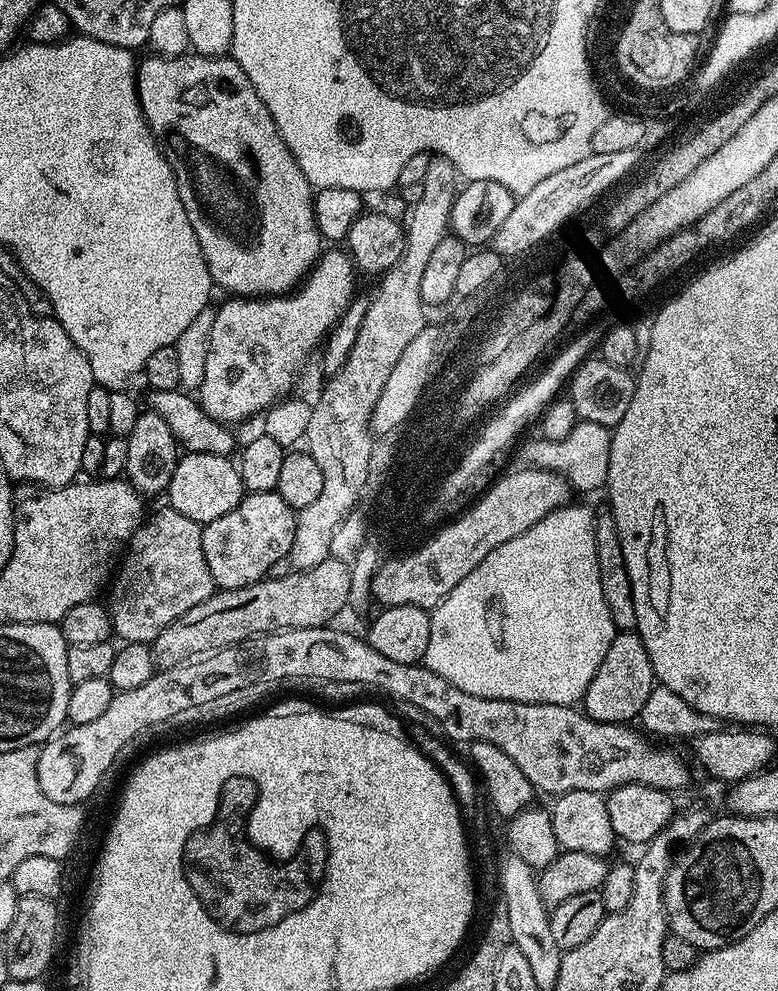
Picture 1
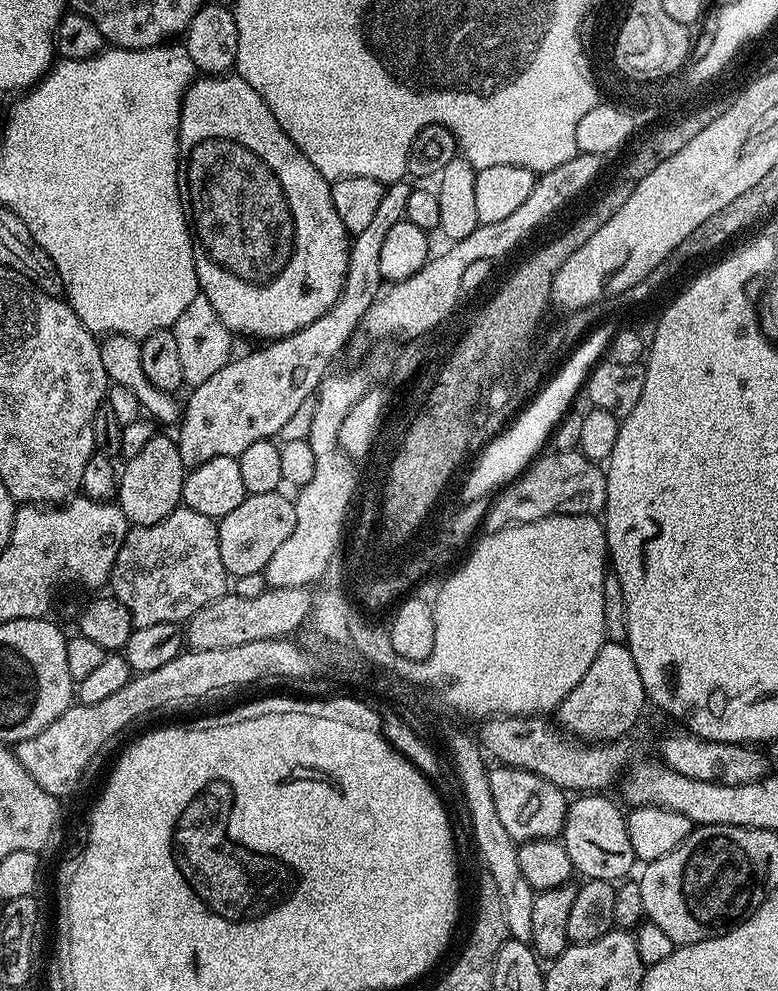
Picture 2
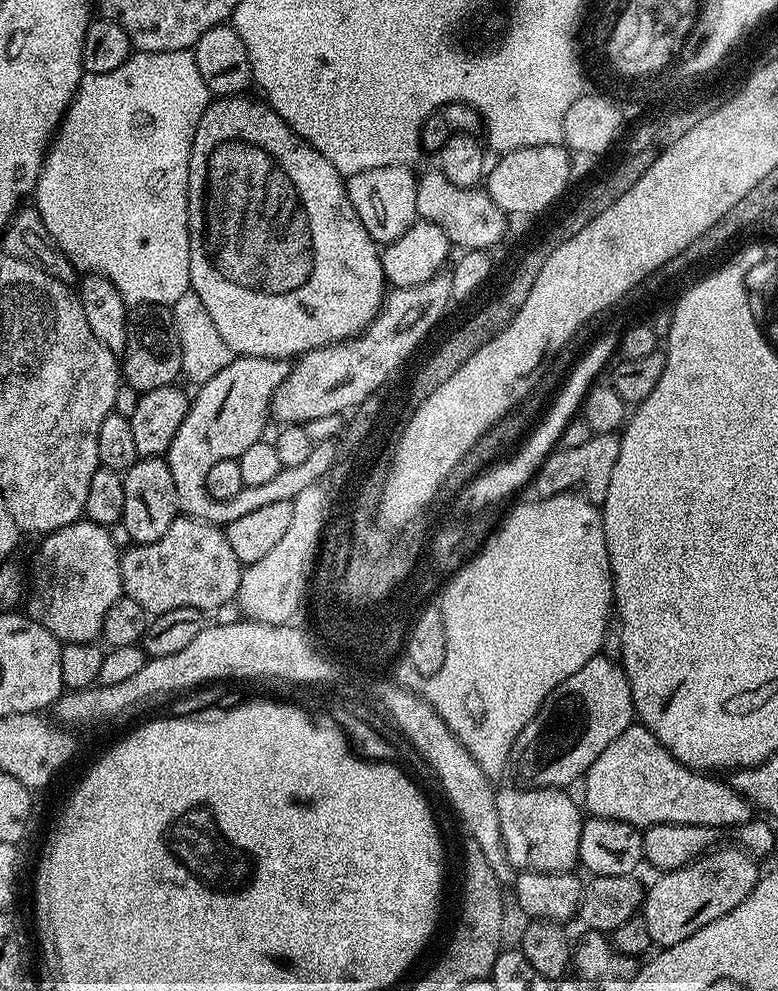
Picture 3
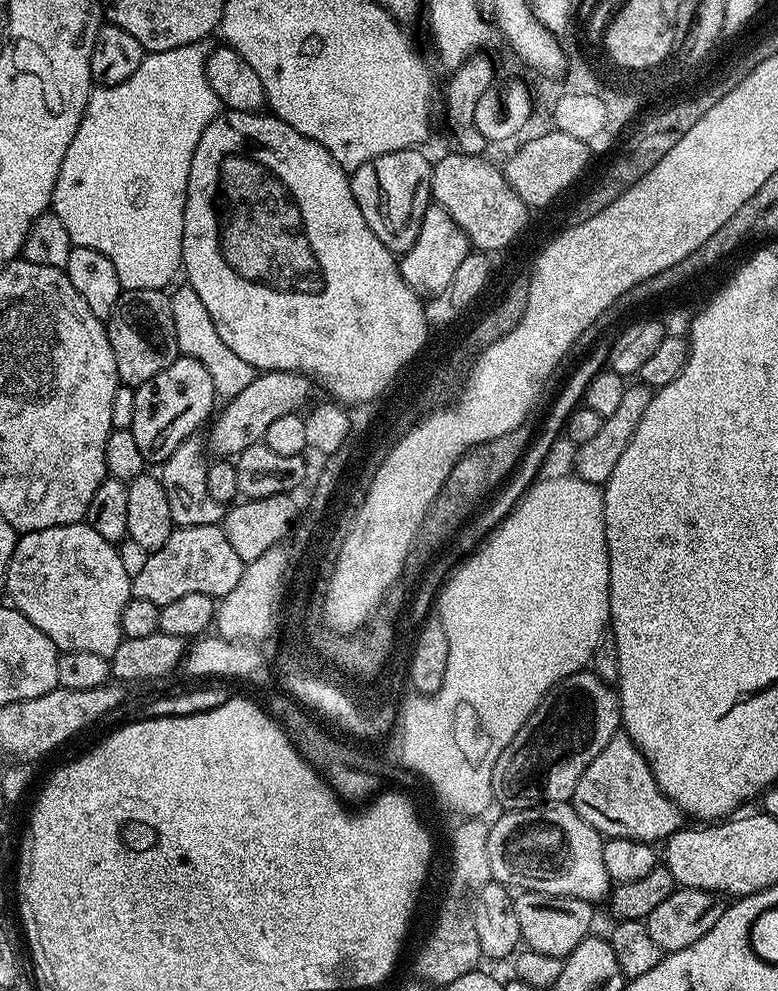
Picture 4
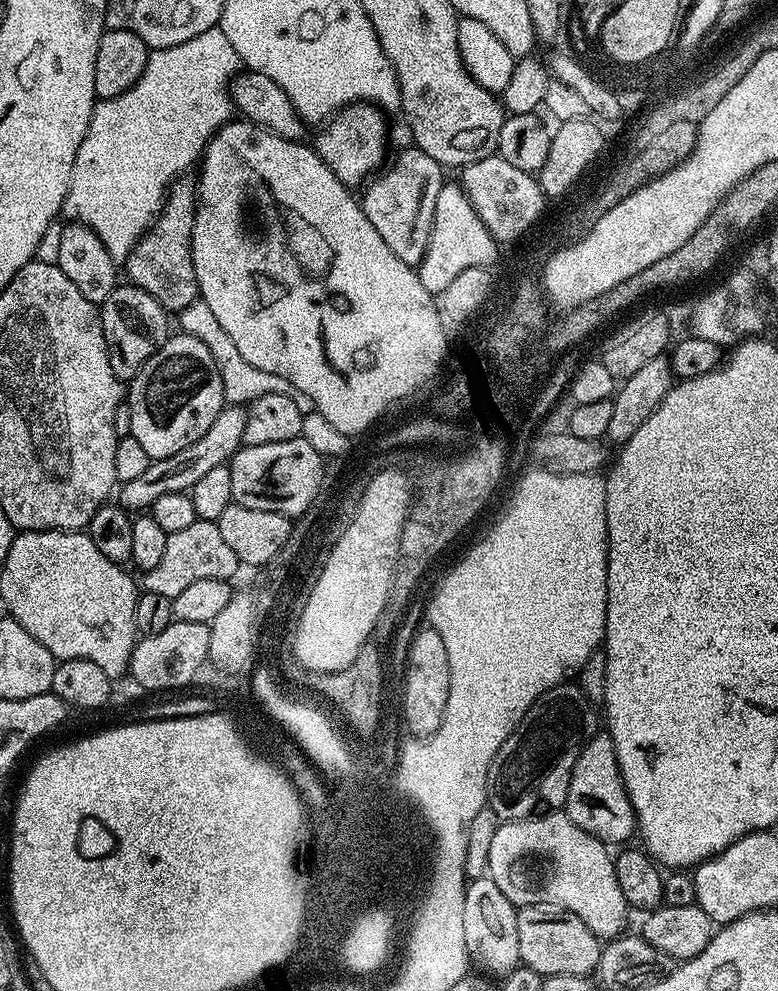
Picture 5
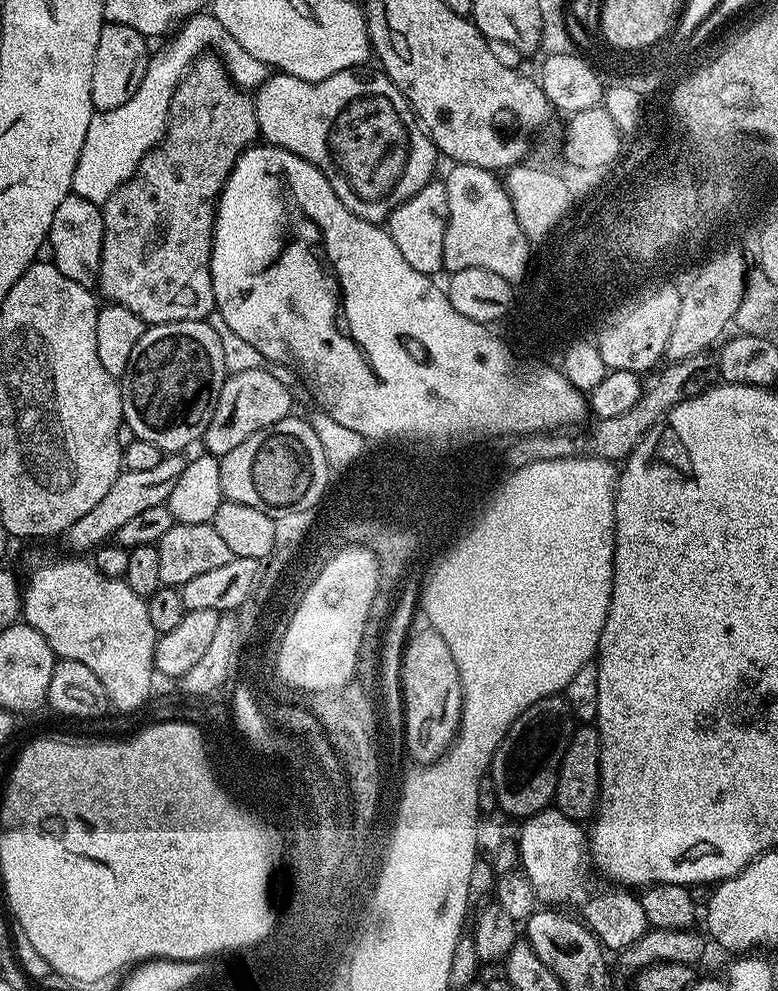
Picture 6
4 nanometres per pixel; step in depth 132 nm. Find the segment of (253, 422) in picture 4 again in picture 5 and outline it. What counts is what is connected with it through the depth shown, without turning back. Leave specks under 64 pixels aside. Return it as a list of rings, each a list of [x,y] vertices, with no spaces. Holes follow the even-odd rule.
[[[225,406],[220,409],[218,418],[198,442],[190,442],[186,450],[178,450],[178,454],[170,454],[170,458],[153,460],[150,466],[146,466],[146,474],[142,474],[132,481],[120,484],[118,488],[118,503],[121,508],[129,510],[148,510],[151,509],[162,494],[174,494],[175,492],[188,492],[209,470],[214,470],[214,466],[228,464],[232,455],[244,444],[244,431],[248,413],[240,406]]]

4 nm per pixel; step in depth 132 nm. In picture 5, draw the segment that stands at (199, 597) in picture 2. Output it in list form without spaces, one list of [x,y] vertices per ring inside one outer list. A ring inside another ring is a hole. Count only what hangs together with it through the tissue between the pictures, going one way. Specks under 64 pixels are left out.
[[[196,519],[186,526],[186,530],[170,532],[166,538],[166,547],[162,558],[154,566],[154,570],[143,573],[143,591],[150,594],[163,594],[165,598],[178,598],[182,590],[186,590],[201,578],[218,578],[231,581],[236,571],[241,571],[242,565],[238,554],[230,550],[230,545],[222,539],[221,532],[214,520]]]

